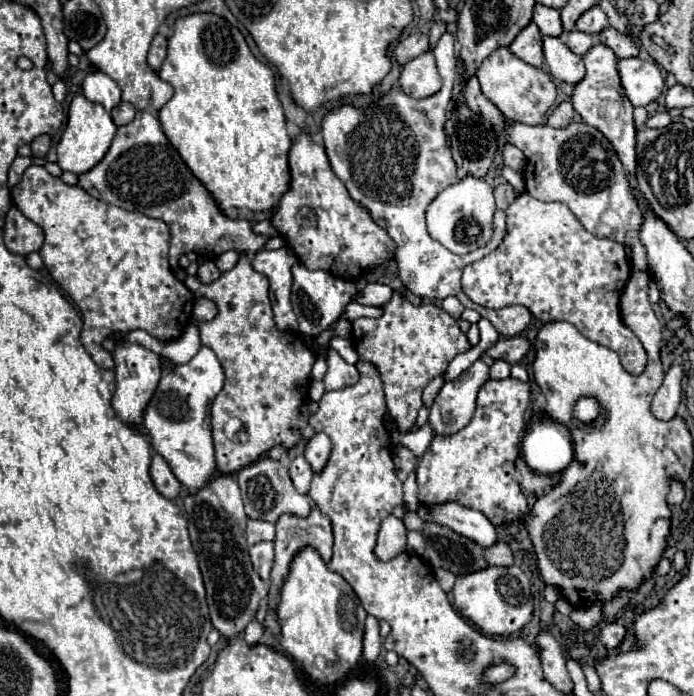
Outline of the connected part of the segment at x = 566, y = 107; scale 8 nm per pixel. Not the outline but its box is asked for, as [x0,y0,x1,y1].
[548,100,574,128]

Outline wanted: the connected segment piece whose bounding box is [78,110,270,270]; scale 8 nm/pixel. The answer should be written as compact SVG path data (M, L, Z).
M146 110L136 112L136 118L130 124L120 126L104 160L78 178L78 186L102 202L164 220L170 226L172 270L178 270L178 258L182 252L220 256L228 250L236 250L252 256L270 240L270 236L256 234L248 220L228 218L220 210L212 194L190 172L176 148L168 142L158 118Z

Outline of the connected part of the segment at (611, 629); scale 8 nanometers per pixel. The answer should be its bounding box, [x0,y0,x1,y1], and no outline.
[598,622,626,648]

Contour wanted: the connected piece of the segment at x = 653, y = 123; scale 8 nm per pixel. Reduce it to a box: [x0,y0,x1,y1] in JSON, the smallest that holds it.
[646,112,672,128]

